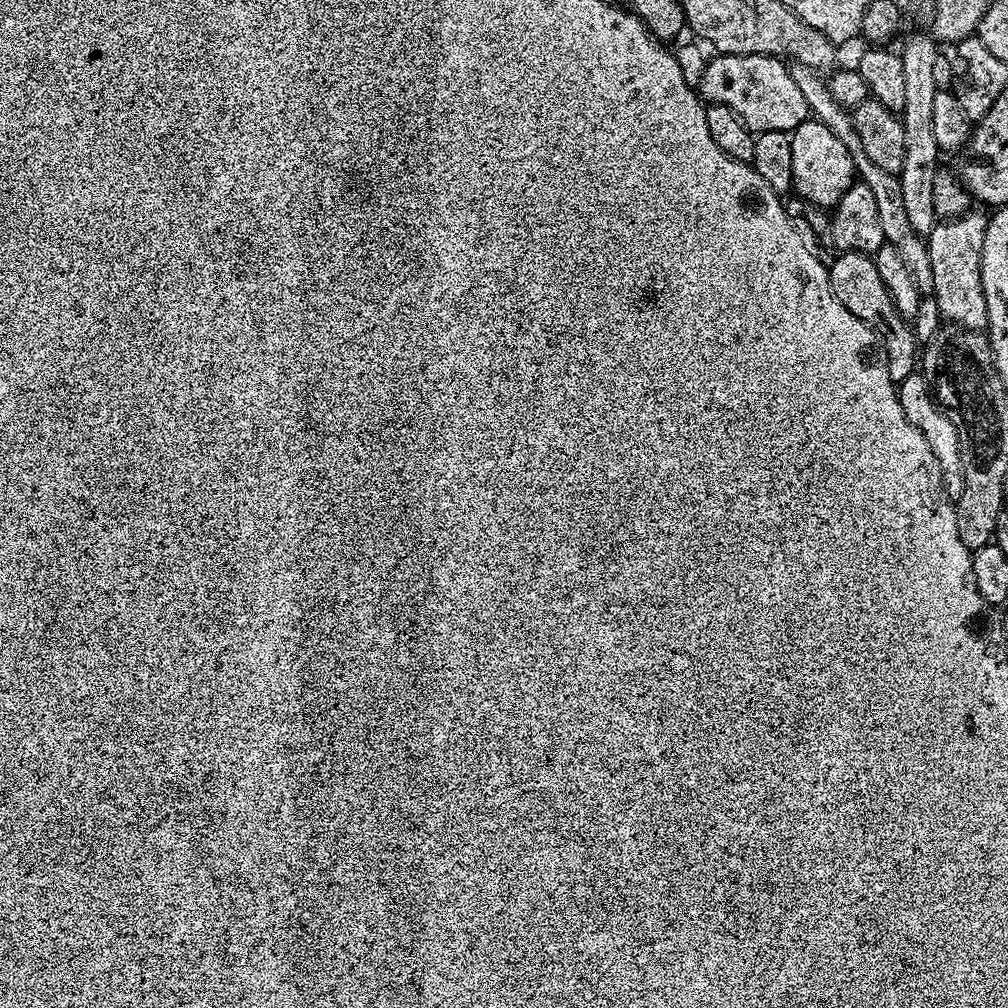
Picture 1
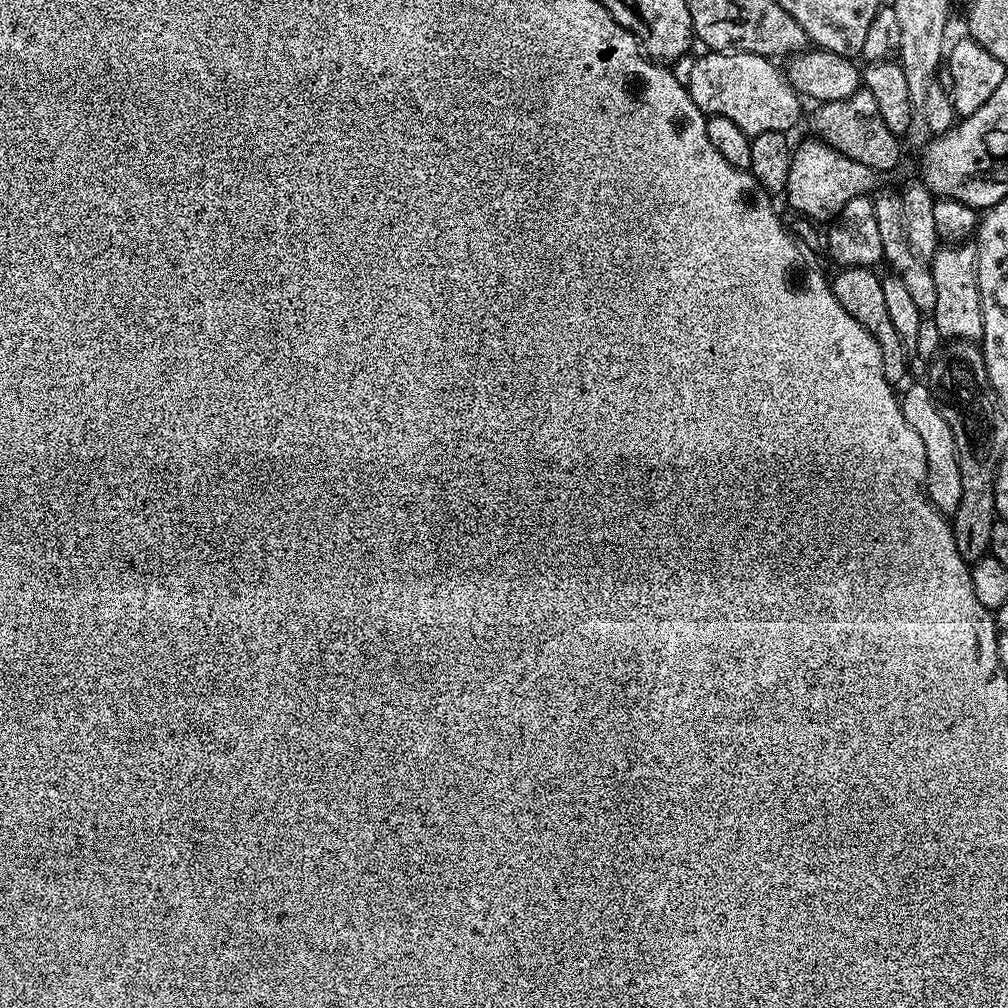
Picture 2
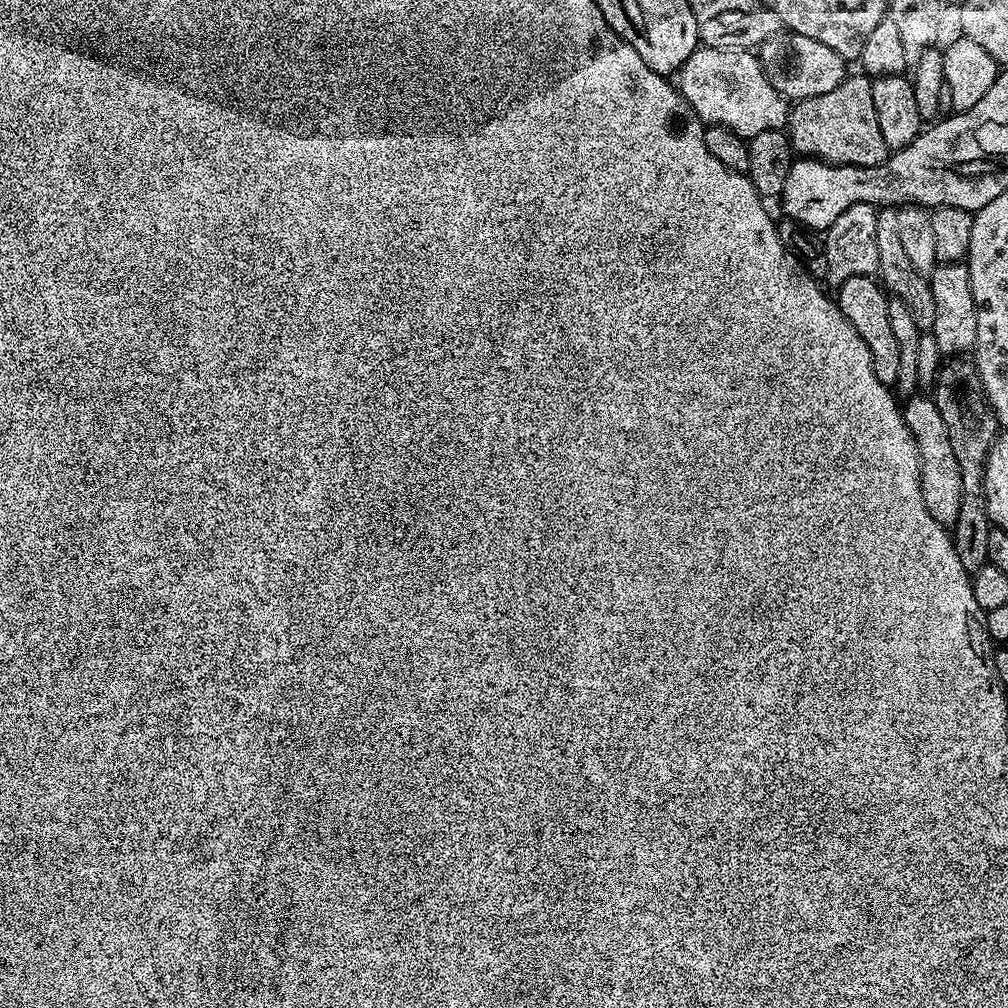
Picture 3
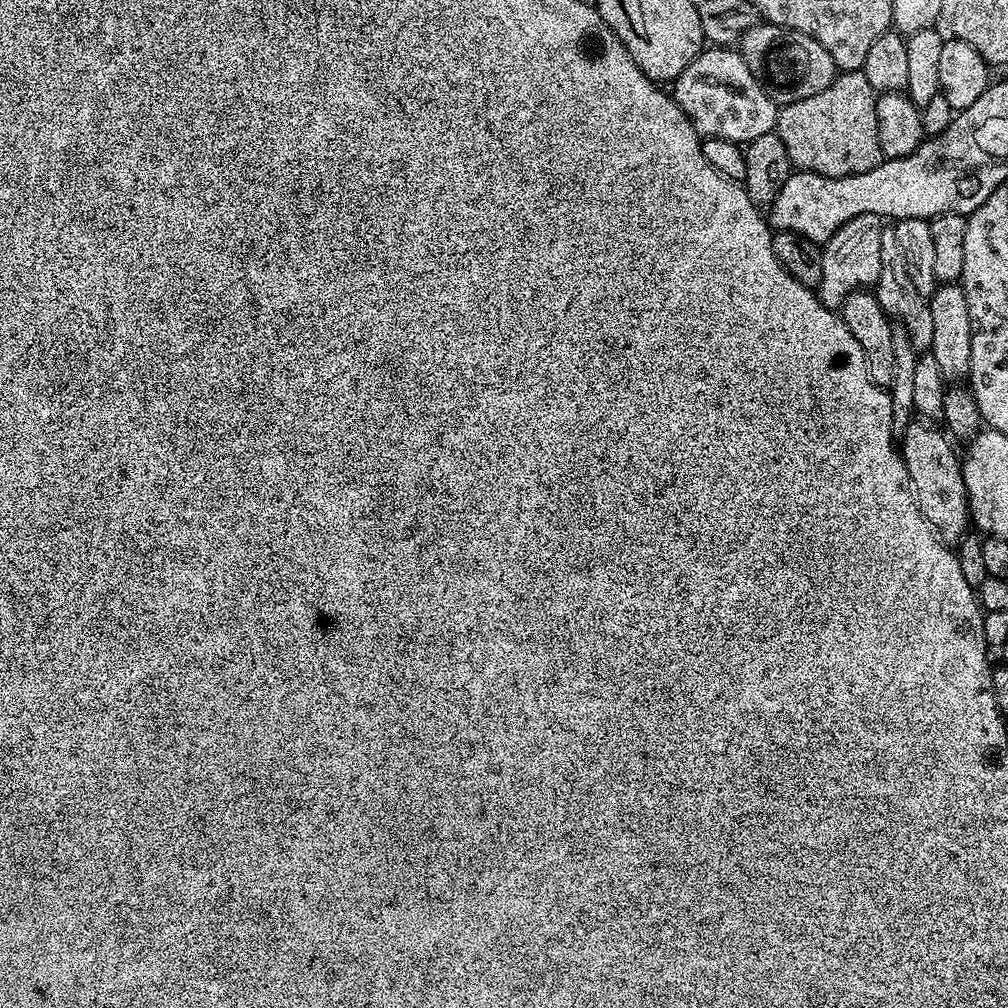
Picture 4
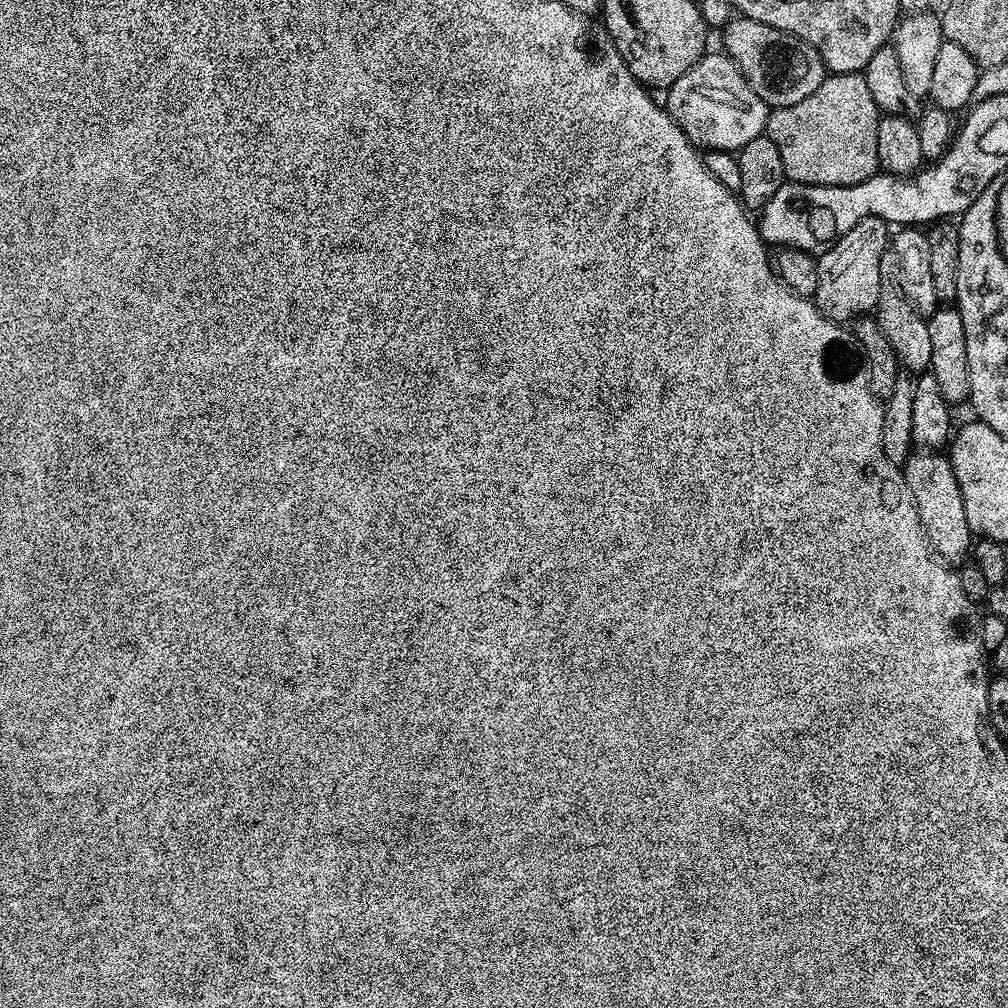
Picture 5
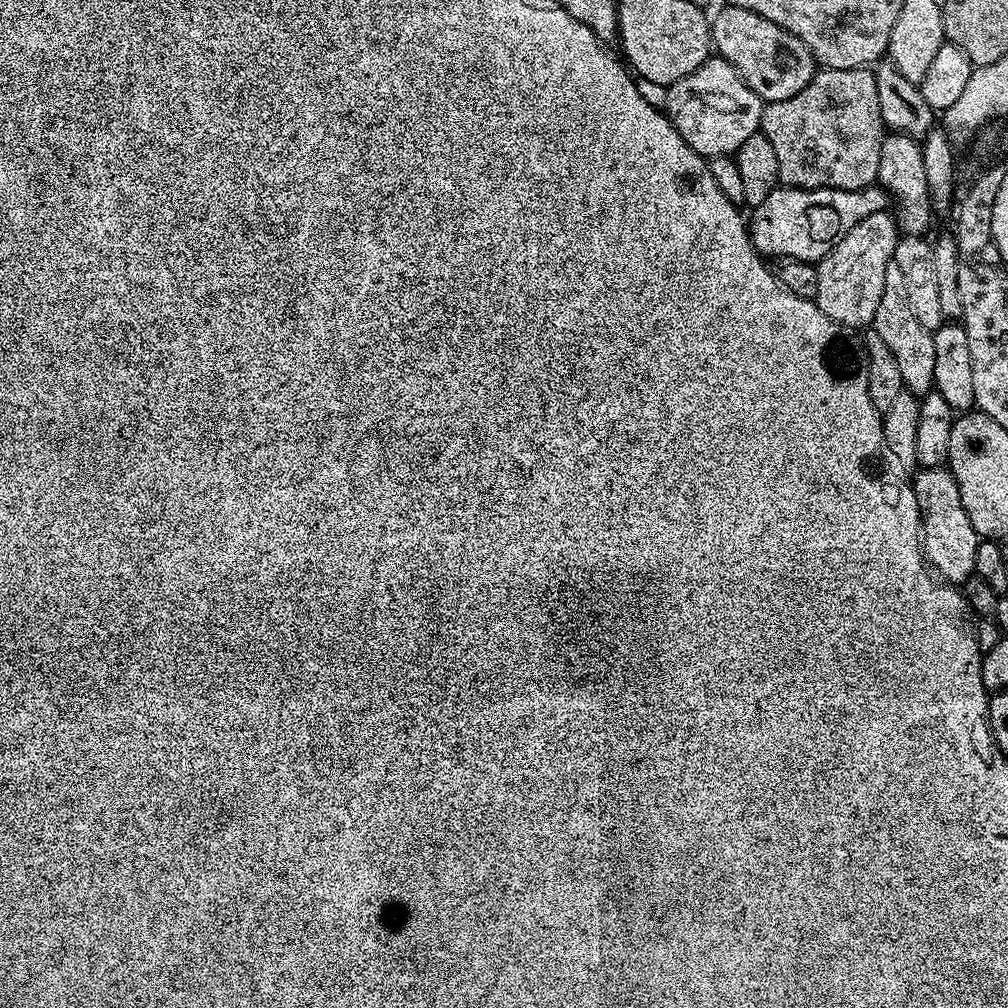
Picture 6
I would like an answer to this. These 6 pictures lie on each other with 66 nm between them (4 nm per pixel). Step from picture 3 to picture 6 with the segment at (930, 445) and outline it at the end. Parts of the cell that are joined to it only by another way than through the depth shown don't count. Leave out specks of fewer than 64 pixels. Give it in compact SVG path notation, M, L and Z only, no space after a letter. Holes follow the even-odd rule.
M947 467L920 468L916 480L911 481L912 489L920 511L920 539L925 561L941 581L953 586L963 585L974 575L974 554L982 537L970 526L966 509L962 506L962 494L958 494L958 482Z

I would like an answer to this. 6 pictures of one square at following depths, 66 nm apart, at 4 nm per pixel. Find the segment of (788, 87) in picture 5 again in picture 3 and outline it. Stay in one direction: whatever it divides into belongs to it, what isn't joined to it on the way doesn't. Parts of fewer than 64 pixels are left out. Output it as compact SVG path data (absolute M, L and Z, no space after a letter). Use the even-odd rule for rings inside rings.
M797 32L777 34L770 37L758 49L760 65L766 78L784 95L789 102L799 102L806 98L814 98L818 94L827 94L844 81L846 61L830 46L822 46L822 42L814 42L814 38L806 38Z

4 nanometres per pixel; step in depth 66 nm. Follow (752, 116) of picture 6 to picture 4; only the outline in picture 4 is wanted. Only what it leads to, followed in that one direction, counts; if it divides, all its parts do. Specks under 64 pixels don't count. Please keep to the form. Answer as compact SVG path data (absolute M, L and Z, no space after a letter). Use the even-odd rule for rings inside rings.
M708 46L704 51L682 70L682 74L674 81L674 99L676 104L690 118L694 130L701 138L726 138L730 142L747 146L754 138L773 131L776 127L778 106L762 90L758 78L750 74L750 66L741 58L739 51L728 46Z

